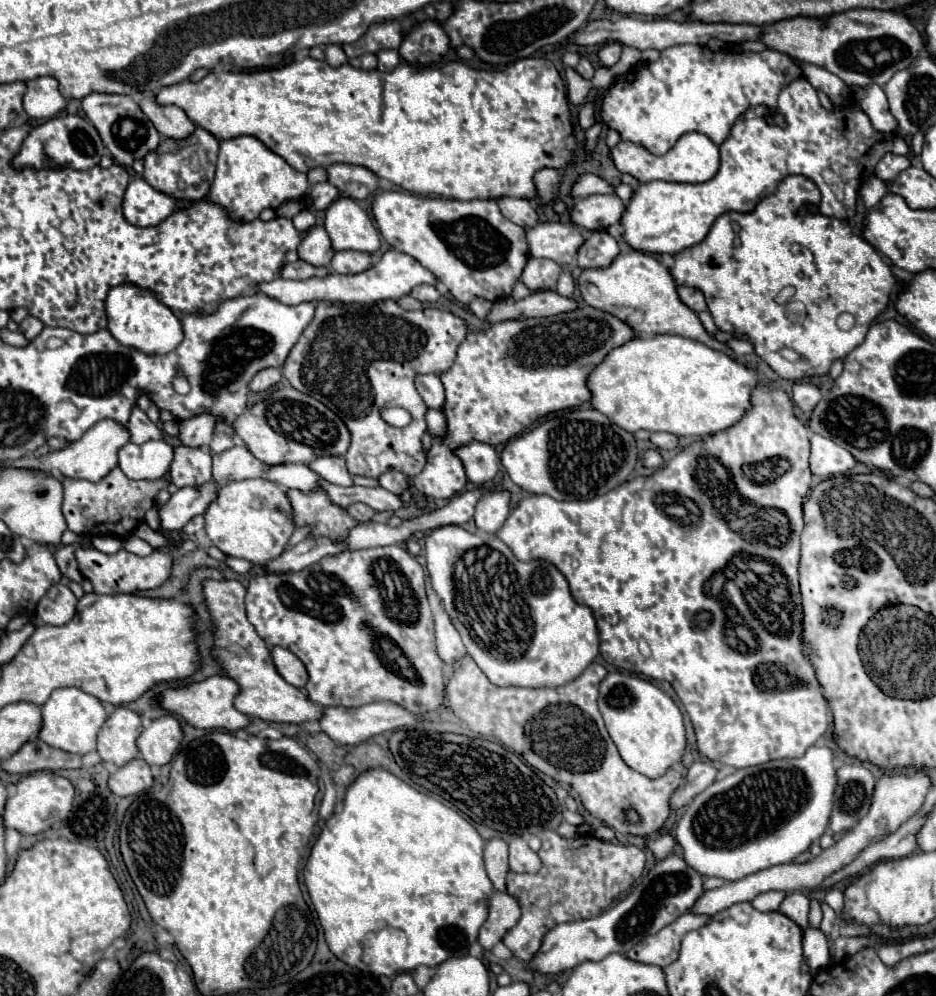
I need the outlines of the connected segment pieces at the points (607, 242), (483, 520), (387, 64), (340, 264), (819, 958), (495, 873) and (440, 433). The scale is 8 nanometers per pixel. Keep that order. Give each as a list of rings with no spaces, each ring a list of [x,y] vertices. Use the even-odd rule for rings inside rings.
[[[593,232],[577,252],[581,268],[607,268],[621,252],[617,240],[607,232]]]
[[[505,488],[489,490],[479,498],[475,506],[475,524],[481,532],[495,534],[509,516],[509,502],[511,494]]]
[[[383,50],[383,52],[377,54],[377,58],[379,58],[379,66],[383,70],[387,70],[387,72],[391,72],[401,62],[401,58],[399,58],[399,54],[395,50]]]
[[[353,250],[335,252],[335,256],[331,260],[331,268],[339,274],[359,274],[359,272],[365,272],[367,268],[371,268],[371,266],[373,266],[371,254],[353,252]]]
[[[807,928],[803,932],[803,958],[811,976],[817,976],[823,968],[829,966],[829,942],[821,930]]]
[[[491,838],[485,842],[485,868],[495,890],[505,890],[505,876],[509,872],[507,842],[503,838]]]
[[[429,410],[427,412],[427,426],[433,438],[445,438],[447,436],[447,420],[441,410]]]

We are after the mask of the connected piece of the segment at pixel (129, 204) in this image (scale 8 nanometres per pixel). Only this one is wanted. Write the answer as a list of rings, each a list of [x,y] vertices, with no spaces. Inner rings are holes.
[[[143,178],[131,180],[123,200],[123,214],[133,226],[157,226],[177,208],[177,198],[151,188]]]

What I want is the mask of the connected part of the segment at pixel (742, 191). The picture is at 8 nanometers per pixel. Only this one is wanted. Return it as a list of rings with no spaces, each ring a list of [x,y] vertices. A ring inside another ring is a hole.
[[[803,76],[781,88],[775,110],[785,118],[785,126],[767,122],[771,112],[767,106],[747,108],[743,116],[739,116],[731,134],[719,146],[721,168],[711,180],[701,184],[653,180],[637,186],[621,218],[621,226],[625,228],[623,240],[633,250],[649,254],[677,254],[699,244],[721,214],[753,212],[757,204],[771,196],[777,190],[777,184],[789,174],[809,176],[809,180],[817,184],[823,196],[825,216],[851,222],[857,208],[857,192],[861,184],[875,174],[877,162],[889,152],[899,156],[907,156],[911,152],[903,136],[877,132],[871,126],[869,116],[857,108],[857,104],[847,106],[847,112],[845,108],[825,110],[819,104],[817,90]],[[827,168],[843,182],[843,200],[837,200],[833,188],[823,180],[821,172]]]

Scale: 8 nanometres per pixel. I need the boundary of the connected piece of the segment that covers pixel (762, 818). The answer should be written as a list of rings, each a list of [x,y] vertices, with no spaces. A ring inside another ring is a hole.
[[[811,746],[801,758],[771,760],[761,766],[741,768],[723,780],[715,780],[707,790],[693,798],[677,822],[675,838],[683,848],[685,862],[703,876],[719,876],[723,880],[739,880],[747,874],[791,862],[819,840],[829,824],[833,792],[837,786],[833,760],[835,752],[831,748]]]

